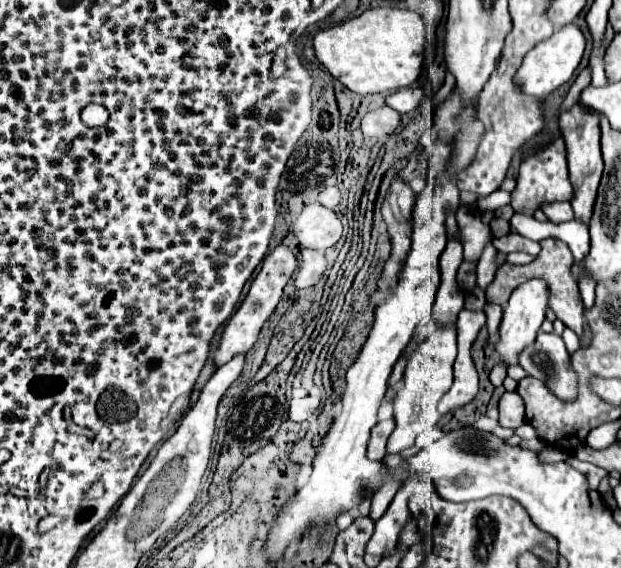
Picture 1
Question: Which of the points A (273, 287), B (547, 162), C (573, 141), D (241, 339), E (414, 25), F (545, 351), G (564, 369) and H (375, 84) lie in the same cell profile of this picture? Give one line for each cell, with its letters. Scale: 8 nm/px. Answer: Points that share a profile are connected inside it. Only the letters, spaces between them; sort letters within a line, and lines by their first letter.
A D
B
C
E H
F G

